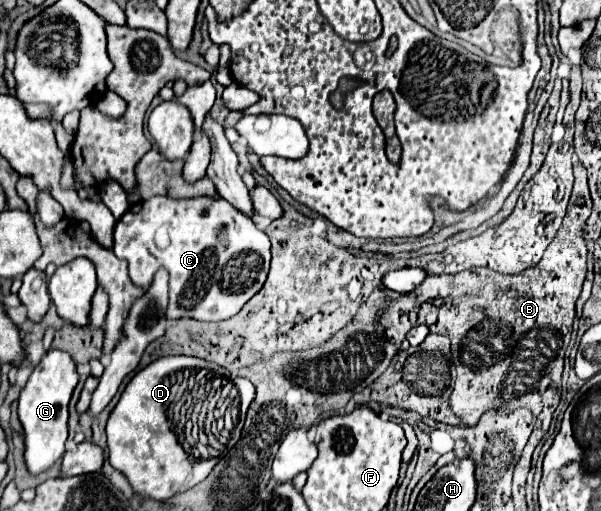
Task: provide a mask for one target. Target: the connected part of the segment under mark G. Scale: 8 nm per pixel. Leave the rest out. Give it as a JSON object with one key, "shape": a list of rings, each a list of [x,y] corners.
{"shape":[[[48,350],[20,392],[18,416],[24,426],[24,462],[32,476],[54,466],[64,454],[68,438],[68,402],[78,384],[74,360],[62,350]]]}

